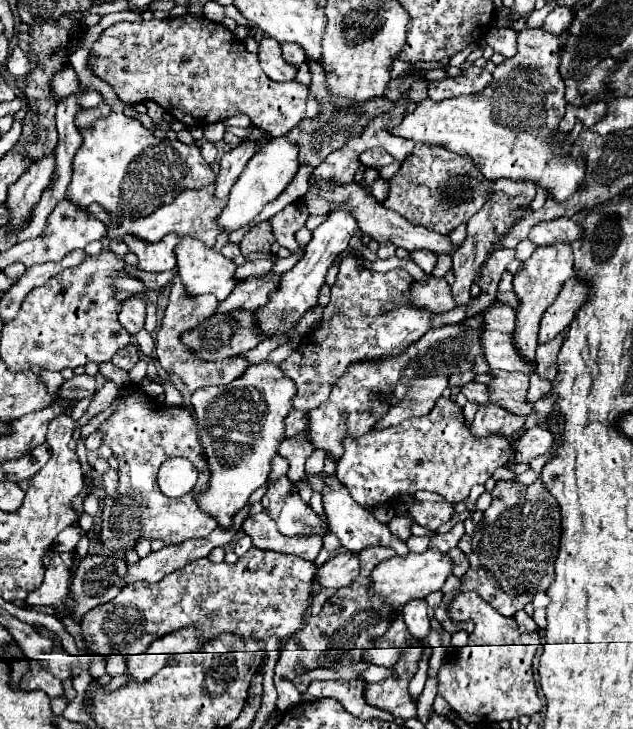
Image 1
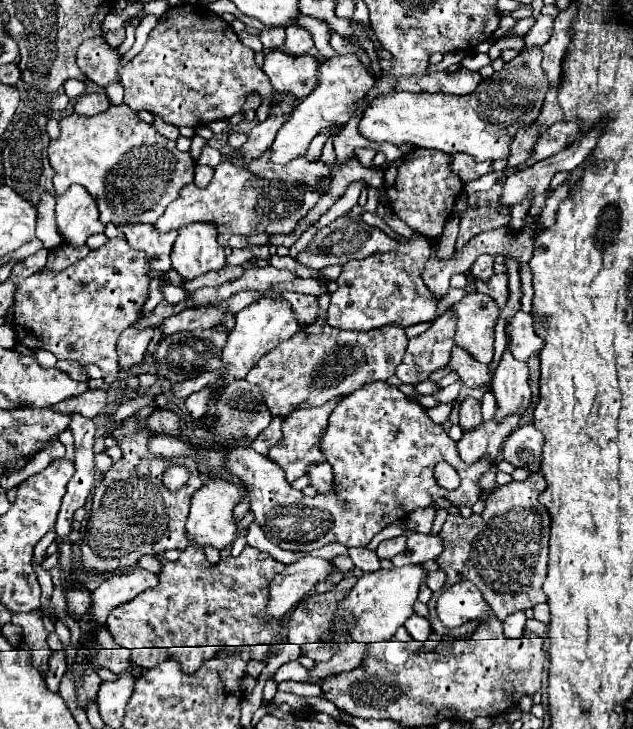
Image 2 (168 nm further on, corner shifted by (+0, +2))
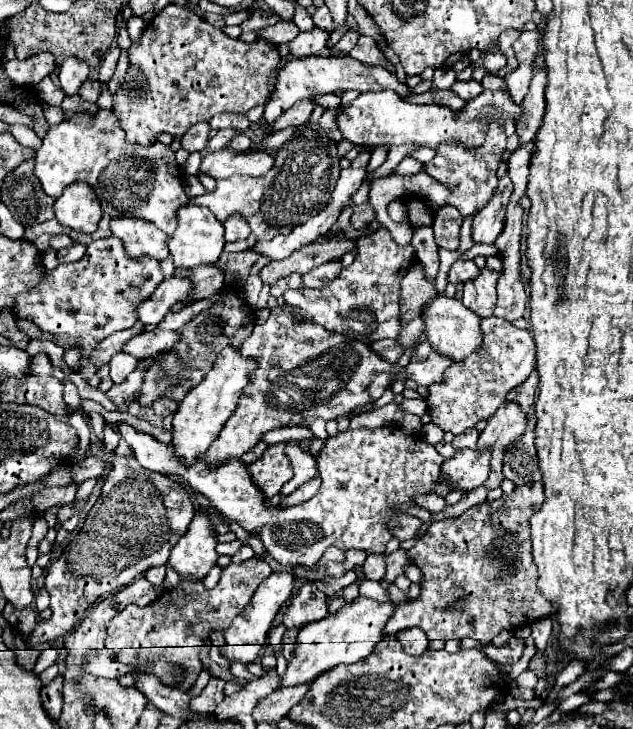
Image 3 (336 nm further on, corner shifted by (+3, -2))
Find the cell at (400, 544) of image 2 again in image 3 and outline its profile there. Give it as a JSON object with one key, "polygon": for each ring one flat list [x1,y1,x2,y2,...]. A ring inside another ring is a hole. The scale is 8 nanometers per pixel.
{"polygon":[[368,554,364,562,364,574,370,580,382,580,386,572,386,556,384,554]]}

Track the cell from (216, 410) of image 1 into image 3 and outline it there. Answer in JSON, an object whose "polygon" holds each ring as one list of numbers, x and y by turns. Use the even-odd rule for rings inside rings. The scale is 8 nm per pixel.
{"polygon":[[200,510,194,514,186,534,172,548,168,564,182,578,202,580,218,560,216,546,218,546,218,538,212,526,212,518,208,512]]}

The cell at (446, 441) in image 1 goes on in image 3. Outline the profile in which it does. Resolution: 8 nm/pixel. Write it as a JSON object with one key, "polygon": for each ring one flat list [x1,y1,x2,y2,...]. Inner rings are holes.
{"polygon":[[120,424,122,438,130,444,136,460,154,472,178,474,194,490,202,492,212,506,232,522,238,522,246,532,256,534,266,552,282,566,316,566,328,546,342,550,360,548,366,552,384,552,392,540,388,518,396,514,398,504,416,504,414,496,436,492,446,498,454,486,442,474,444,458,426,440,402,432,398,426,354,428,326,438,324,448,316,456,322,486,314,498,298,506,270,506,260,488,254,484,248,466,240,458,228,458,218,466,210,466,206,456,194,464,184,464,174,454,172,444,164,444,150,434,138,432,128,424],[356,544,356,546,342,546]]}

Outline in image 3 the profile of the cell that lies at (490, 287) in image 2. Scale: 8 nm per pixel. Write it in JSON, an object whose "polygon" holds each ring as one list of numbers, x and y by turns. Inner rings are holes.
{"polygon":[[484,268,478,278,464,284,462,302,466,302,466,306,482,318,492,316,496,304,496,280,498,272,490,272,488,268]]}

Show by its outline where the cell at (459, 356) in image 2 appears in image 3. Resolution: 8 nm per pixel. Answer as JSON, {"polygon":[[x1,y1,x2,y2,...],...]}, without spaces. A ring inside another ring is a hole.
{"polygon":[[422,342,412,354,412,360,406,366,406,370,408,370,408,378,418,382,420,386,432,386,444,382,444,372,452,364,454,364,452,358,434,350,430,342]]}

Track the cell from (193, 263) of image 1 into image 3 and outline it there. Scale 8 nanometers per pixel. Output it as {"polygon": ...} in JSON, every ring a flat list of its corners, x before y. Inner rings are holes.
{"polygon":[[186,204,178,208,178,230,170,236,168,248,174,258,174,266,180,270,190,270,200,264,216,264,222,248,224,248,224,226,222,222,214,216,212,210,196,204]]}

